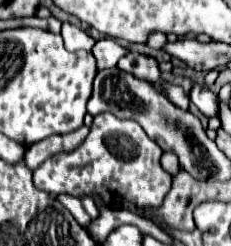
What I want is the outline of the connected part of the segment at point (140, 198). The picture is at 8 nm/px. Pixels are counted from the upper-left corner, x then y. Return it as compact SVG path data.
M102 113L94 117L90 133L78 149L70 153L58 153L34 171L34 185L52 195L70 193L80 197L98 193L102 199L110 199L112 207L128 205L134 213L144 215L148 205L158 207L164 195L170 191L172 175L162 169L160 157L162 149L136 121Z

